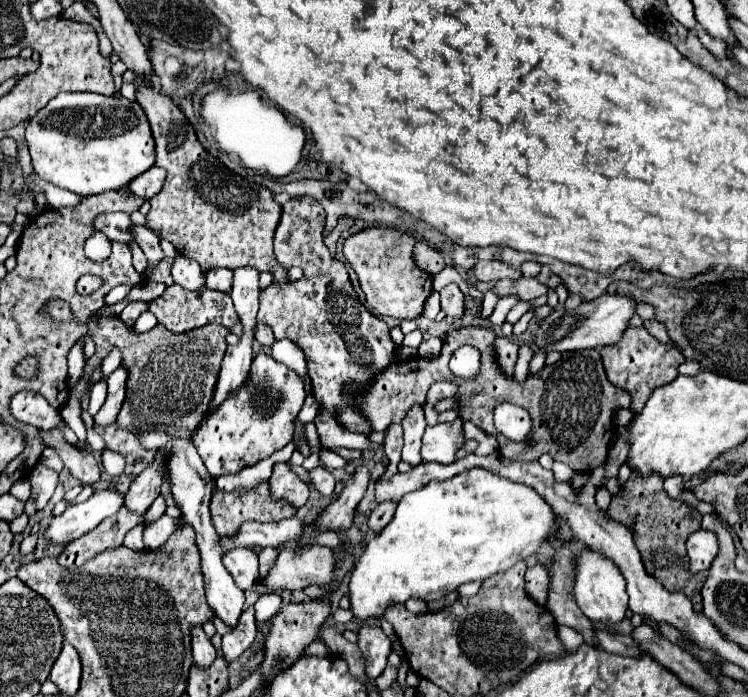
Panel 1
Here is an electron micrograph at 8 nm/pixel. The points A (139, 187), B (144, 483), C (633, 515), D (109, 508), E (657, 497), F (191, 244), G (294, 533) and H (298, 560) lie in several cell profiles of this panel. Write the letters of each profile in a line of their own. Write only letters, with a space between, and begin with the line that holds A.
A
B
C E
D
F
G
H

